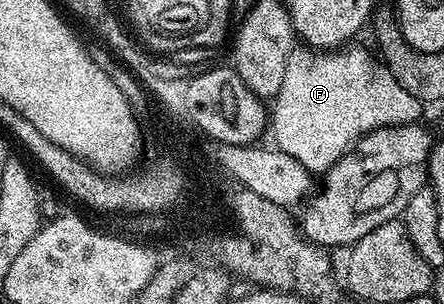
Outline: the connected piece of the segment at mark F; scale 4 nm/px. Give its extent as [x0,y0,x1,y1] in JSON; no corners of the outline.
[269,45,425,173]

